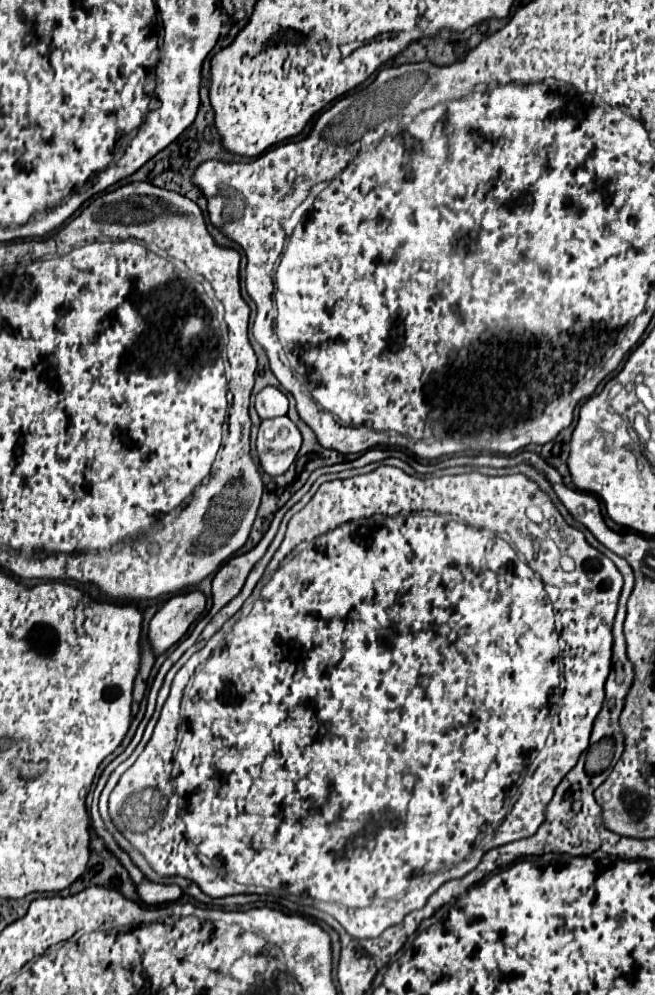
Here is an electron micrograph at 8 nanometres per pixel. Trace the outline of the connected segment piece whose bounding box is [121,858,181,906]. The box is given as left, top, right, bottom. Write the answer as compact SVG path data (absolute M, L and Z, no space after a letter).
M121 858L121 862L125 864L125 868L127 868L133 884L135 884L135 888L137 888L137 894L139 894L139 898L141 898L145 904L153 906L153 904L167 904L167 902L179 900L179 896L181 896L181 888L179 888L179 886L153 884L153 882L149 882L133 864L129 864L125 858Z

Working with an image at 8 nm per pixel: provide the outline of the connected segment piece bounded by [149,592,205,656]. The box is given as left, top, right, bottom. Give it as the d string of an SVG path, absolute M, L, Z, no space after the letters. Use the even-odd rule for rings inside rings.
M201 592L173 596L149 624L149 646L155 656L165 654L205 610Z

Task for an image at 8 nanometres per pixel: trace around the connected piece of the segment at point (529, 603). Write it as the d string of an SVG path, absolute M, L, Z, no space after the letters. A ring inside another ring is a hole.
M379 466L369 474L321 484L309 504L289 520L283 544L253 590L259 594L251 604L251 612L247 616L233 616L207 641L205 648L193 654L177 672L149 744L121 776L123 794L119 794L117 786L109 798L113 824L145 856L159 876L183 876L195 882L211 898L273 894L297 904L303 904L303 898L307 898L307 904L331 914L353 938L377 938L389 926L399 924L407 914L423 908L427 898L441 884L471 872L489 849L527 838L535 834L535 826L539 828L543 824L545 806L551 800L555 786L589 747L591 726L603 704L603 684L611 670L611 626L623 588L623 576L607 556L587 544L579 530L565 524L549 496L541 492L537 484L521 474L489 476L475 472L475 467L451 466L423 474L425 480L419 480L399 468ZM443 516L455 516L459 522ZM551 532L558 532L567 542L567 554L577 566L573 572L561 570L561 550L557 542L551 542ZM555 618L559 618L559 634L563 634L563 640L557 640L557 646ZM533 760L535 770L527 774Z

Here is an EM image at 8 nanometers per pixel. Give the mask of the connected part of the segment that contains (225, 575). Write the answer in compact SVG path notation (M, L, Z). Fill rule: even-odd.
M271 534L265 536L253 550L249 550L245 554L239 554L239 556L233 556L231 560L227 560L221 566L221 570L213 578L213 588L211 588L213 606L211 606L211 614L217 612L219 608L223 608L231 598L235 598L235 594L239 594L239 590L245 584L247 574L263 558L263 554L267 552L269 544L271 544Z

